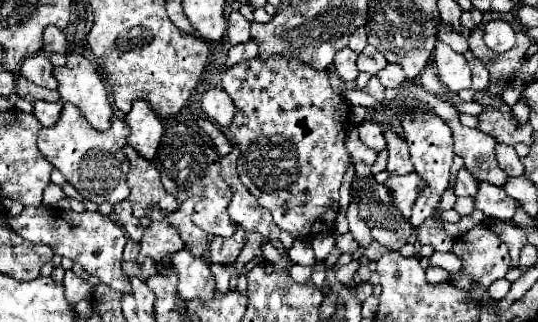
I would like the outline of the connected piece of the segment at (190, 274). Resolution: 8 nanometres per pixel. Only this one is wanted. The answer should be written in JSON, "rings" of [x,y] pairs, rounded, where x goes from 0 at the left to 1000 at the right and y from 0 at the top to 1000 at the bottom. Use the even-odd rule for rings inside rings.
{"rings":[[[344,770],[322,789],[318,814],[329,839],[329,863],[333,863],[329,907],[336,932],[344,938],[392,932],[392,919],[400,913],[400,870],[388,839],[388,814],[381,814],[377,801],[355,795],[355,783],[348,783]]]}

